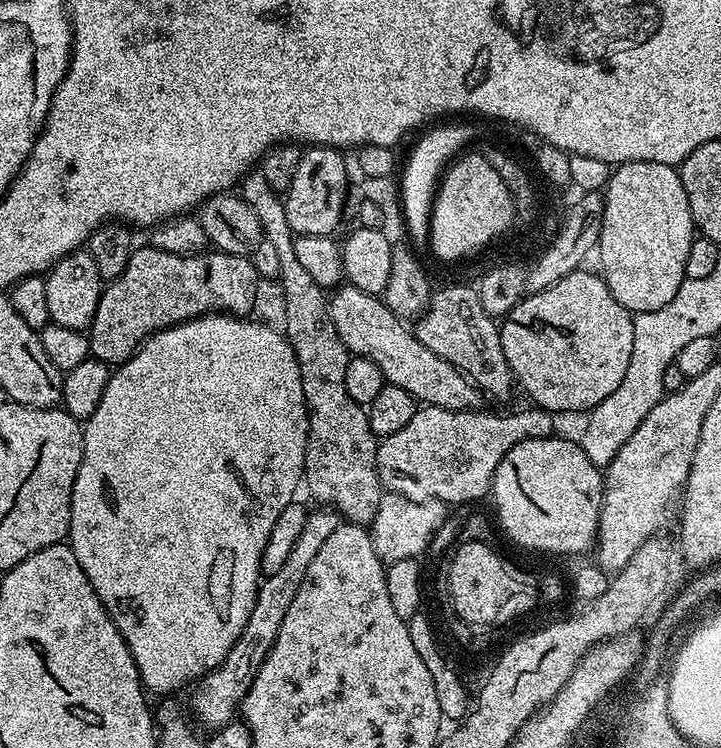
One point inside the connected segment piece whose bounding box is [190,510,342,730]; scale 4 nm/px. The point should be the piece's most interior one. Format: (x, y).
(216, 700)

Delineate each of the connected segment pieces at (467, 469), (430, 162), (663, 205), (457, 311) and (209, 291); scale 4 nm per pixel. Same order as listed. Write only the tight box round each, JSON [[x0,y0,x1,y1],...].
[[377,406,556,506],[400,123,476,249],[600,162,696,312],[414,283,514,398],[86,246,258,366]]

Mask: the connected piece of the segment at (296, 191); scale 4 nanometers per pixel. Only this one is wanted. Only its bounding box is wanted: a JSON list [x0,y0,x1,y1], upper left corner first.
[283,146,348,236]

